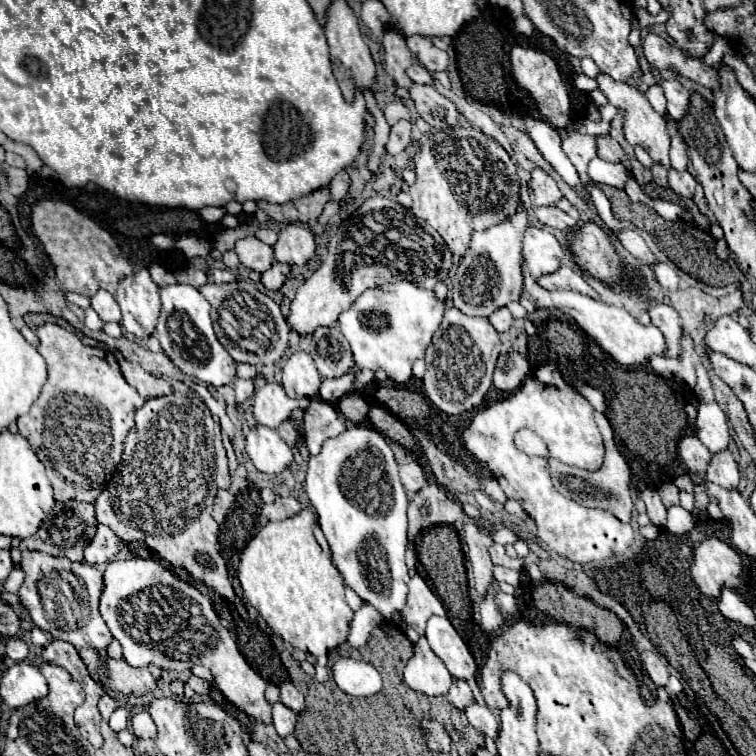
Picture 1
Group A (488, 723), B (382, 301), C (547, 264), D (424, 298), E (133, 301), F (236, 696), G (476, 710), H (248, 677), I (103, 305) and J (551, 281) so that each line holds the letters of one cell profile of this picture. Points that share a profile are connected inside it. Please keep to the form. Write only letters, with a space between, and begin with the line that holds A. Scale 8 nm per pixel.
A G
B D
C
E
F H
I
J

